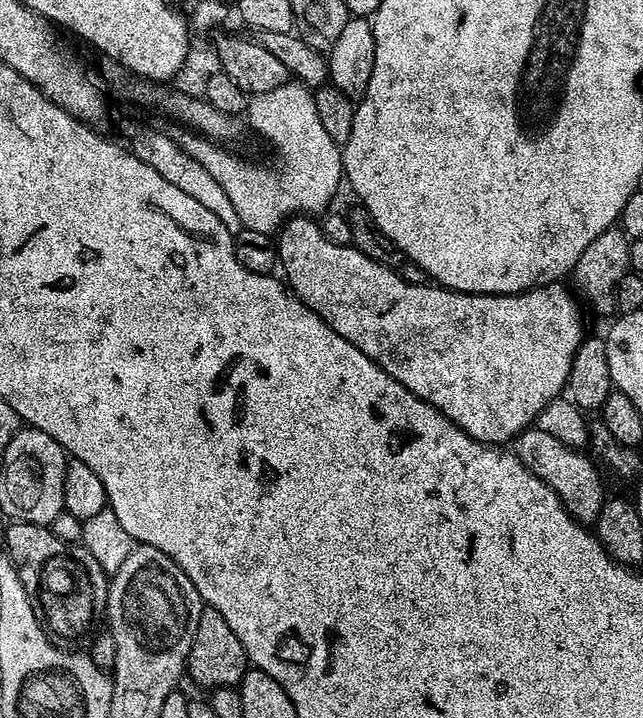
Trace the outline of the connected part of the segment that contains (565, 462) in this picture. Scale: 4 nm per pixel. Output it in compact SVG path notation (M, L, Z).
M529 426L519 432L516 439L511 441L510 451L533 474L542 478L542 482L546 482L546 486L555 490L558 498L564 503L565 510L576 521L596 521L604 505L606 493L604 493L604 484L600 481L601 469L594 463L591 455L583 456L585 453L581 449L566 446L562 442L558 442L558 438L554 438L554 434L546 434L546 430L535 426Z

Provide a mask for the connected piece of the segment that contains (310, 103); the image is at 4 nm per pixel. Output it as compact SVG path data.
M289 82L278 86L278 90L266 90L266 94L249 99L246 120L251 131L268 140L269 146L276 151L280 161L273 168L268 164L243 160L232 153L235 151L187 130L179 133L178 143L222 186L243 227L272 234L293 216L323 213L329 207L327 204L335 198L340 184L342 188L344 158L341 145L336 144L322 127L318 106L314 106L313 89L305 88L299 82Z

